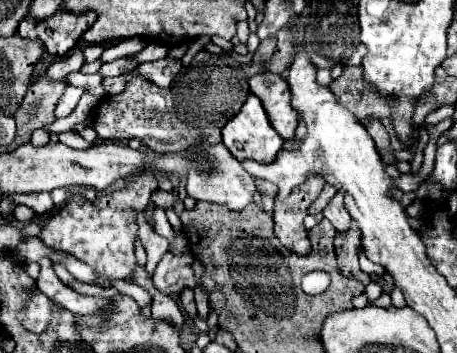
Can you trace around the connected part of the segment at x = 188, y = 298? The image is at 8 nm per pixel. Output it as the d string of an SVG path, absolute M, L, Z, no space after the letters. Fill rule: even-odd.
M186 288L186 290L183 290L180 294L180 301L183 309L189 315L189 318L193 320L194 316L197 314L194 292L191 289Z

